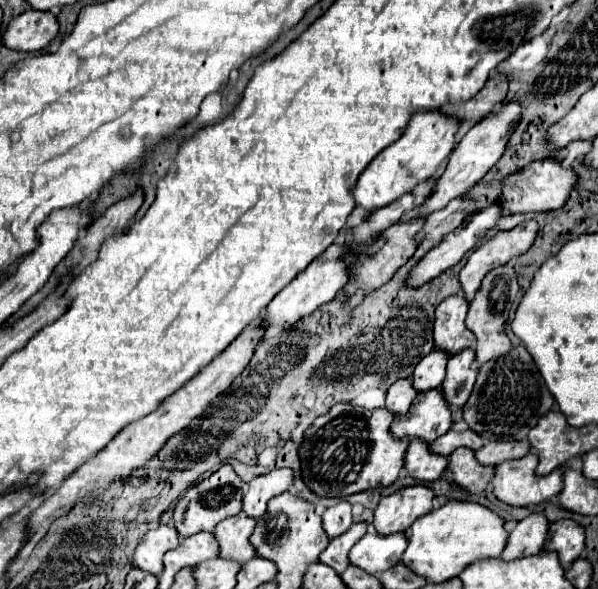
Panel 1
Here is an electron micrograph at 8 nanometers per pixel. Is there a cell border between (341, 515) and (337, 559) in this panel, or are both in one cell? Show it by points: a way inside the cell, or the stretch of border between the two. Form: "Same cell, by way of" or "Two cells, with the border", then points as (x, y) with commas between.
Two cells, with the border (331, 538), (338, 537), (338, 535), (342, 535), (342, 533), (348, 531), (348, 529), (350, 529), (350, 527), (353, 525), (354, 521)

